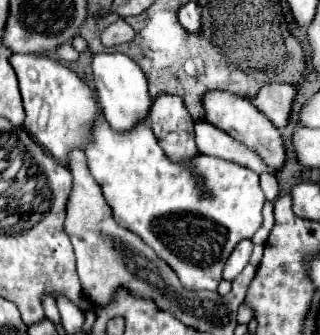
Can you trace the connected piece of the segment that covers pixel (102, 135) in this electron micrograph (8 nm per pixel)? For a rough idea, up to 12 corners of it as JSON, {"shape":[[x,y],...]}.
{"shape":[[148,120],[84,154],[116,222],[188,290],[262,224],[258,174],[172,162]]}

